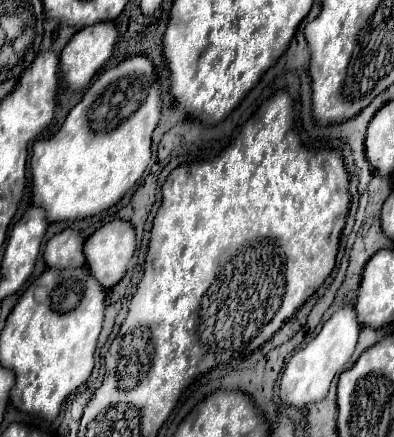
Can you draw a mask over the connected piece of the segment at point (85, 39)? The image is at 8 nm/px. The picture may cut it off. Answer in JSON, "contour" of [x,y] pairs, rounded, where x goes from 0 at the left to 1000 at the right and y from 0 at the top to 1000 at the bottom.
{"contour":[[[244,50],[183,82],[152,124],[152,160],[178,206],[213,201],[274,142],[299,73],[284,50]]]}

